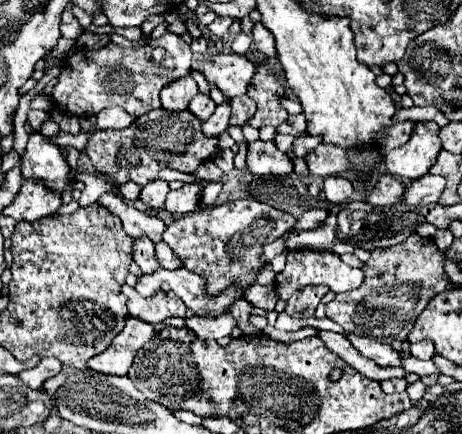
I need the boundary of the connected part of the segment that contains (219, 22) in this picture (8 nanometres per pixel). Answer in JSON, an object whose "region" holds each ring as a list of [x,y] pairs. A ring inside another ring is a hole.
{"region":[[[218,16],[218,18],[208,26],[208,30],[210,30],[214,36],[222,36],[222,34],[228,32],[228,28],[230,28],[232,22],[234,22],[234,20],[230,20],[230,18],[222,18],[222,16]]]}

